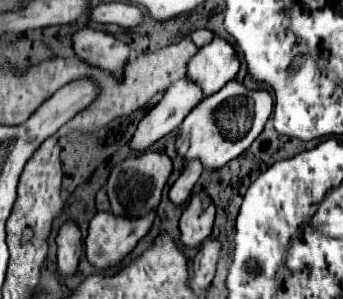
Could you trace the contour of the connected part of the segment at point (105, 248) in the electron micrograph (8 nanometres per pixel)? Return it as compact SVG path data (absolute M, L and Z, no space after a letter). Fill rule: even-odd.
M105 211L97 213L89 223L89 235L85 239L89 263L93 263L99 269L117 265L149 231L153 217L155 211L141 219L125 219L121 215Z

